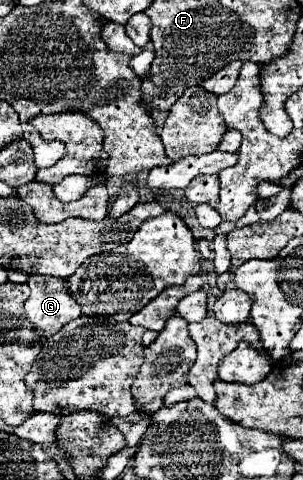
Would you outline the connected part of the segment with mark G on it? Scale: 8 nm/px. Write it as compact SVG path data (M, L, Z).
M29 276L27 284L31 288L31 296L25 302L25 314L43 338L53 336L67 322L83 316L81 306L69 294L65 280Z

